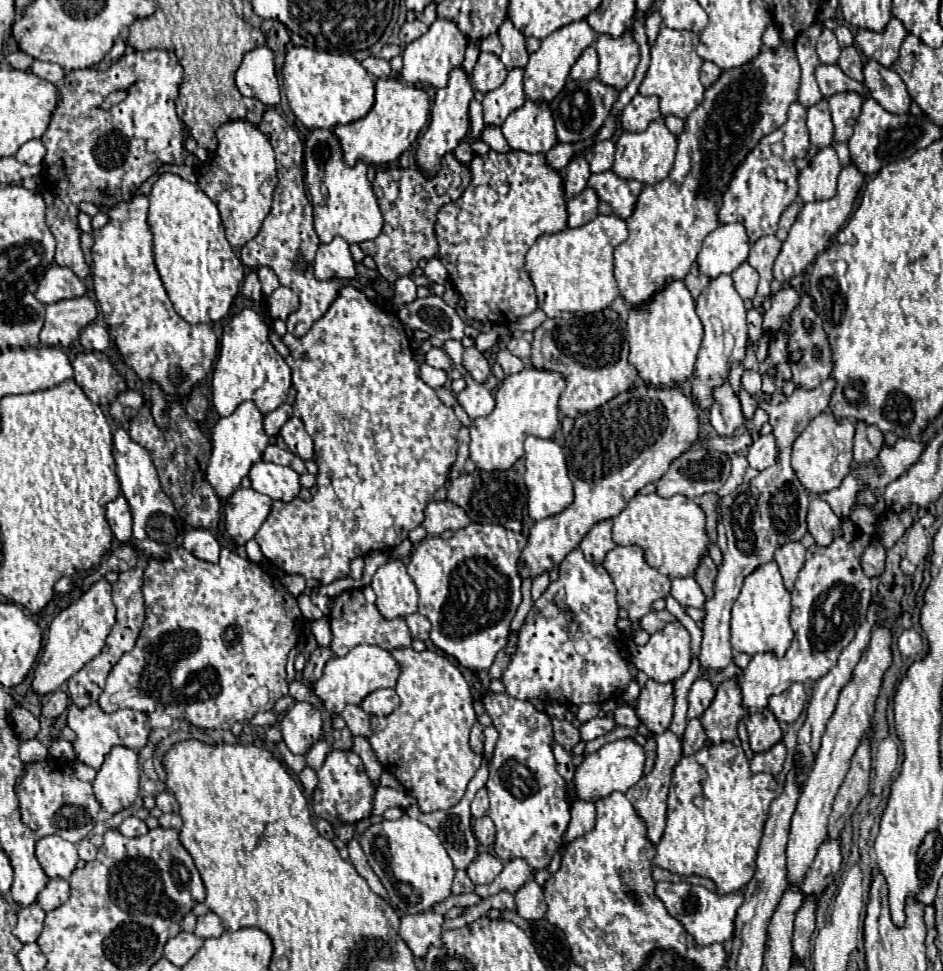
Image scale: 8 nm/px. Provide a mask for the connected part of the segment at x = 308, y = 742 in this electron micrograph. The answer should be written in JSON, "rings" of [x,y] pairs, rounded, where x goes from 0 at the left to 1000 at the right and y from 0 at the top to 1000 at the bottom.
{"rings":[[[314,724],[297,745],[299,761],[312,778],[324,778],[341,759],[341,732],[329,724]]]}

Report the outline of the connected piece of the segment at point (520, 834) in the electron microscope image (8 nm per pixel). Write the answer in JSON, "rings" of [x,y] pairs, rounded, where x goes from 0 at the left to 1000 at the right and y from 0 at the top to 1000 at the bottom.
{"rings":[[[513,712],[509,722],[522,740],[524,751],[530,755],[515,806],[520,819],[517,841],[526,850],[526,866],[522,874],[532,887],[554,883],[566,893],[566,897],[581,893],[604,846],[600,804],[590,794],[585,773],[585,743],[562,722],[549,722],[534,714]]]}

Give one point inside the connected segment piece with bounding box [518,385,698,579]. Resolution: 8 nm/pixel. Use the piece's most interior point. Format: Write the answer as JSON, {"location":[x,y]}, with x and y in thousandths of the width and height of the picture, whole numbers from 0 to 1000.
{"location":[648,467]}

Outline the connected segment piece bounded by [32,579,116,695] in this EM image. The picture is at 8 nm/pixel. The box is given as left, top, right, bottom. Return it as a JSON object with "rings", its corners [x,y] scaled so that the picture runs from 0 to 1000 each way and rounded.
{"rings":[[[112,596],[102,598],[81,621],[64,629],[64,633],[53,644],[53,654],[47,664],[47,670],[36,687],[34,712],[38,716],[57,714],[70,703],[78,693],[83,693],[95,679],[100,679],[119,650],[123,625],[119,621],[119,602]]]}

